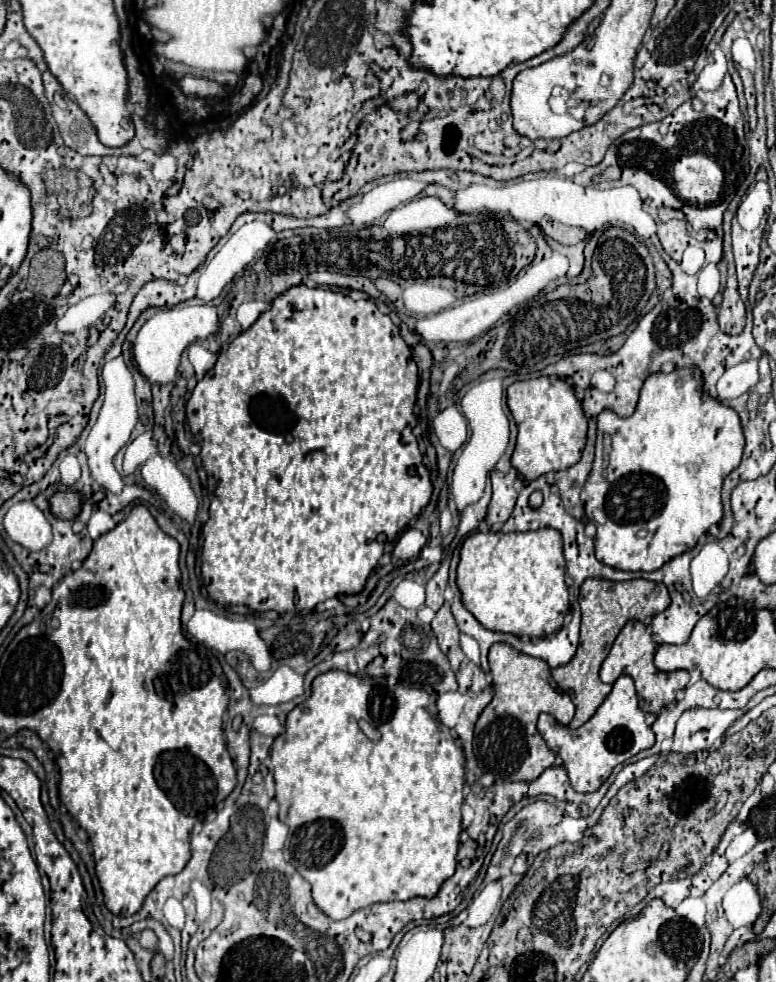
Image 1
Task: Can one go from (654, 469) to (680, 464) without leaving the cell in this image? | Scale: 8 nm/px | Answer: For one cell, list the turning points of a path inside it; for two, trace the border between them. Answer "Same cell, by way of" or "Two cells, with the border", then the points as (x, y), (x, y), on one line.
Same cell, by way of (676, 456)

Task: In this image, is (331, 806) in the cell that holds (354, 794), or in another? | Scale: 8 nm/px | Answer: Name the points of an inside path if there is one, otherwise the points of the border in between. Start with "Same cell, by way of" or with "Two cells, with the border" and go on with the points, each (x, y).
Same cell, by way of (341, 798)

